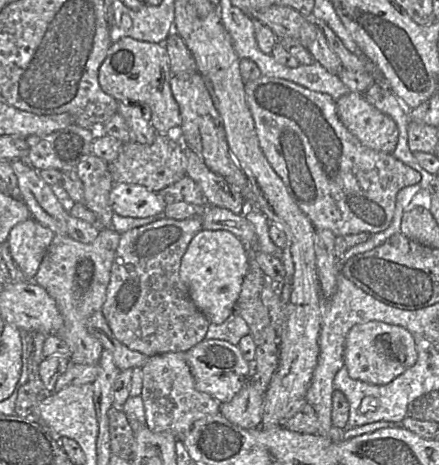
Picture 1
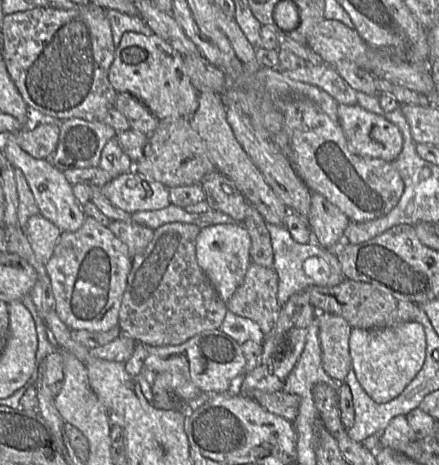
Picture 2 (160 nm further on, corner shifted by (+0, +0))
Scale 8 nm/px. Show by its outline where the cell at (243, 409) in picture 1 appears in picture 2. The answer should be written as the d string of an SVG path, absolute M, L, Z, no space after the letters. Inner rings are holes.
M306 291L293 294L280 307L275 325L261 344L261 354L255 368L243 374L242 378L234 379L228 392L237 392L243 396L253 398L254 392L270 393L283 390L287 376L295 367L304 350L308 328L316 314L317 312Z

